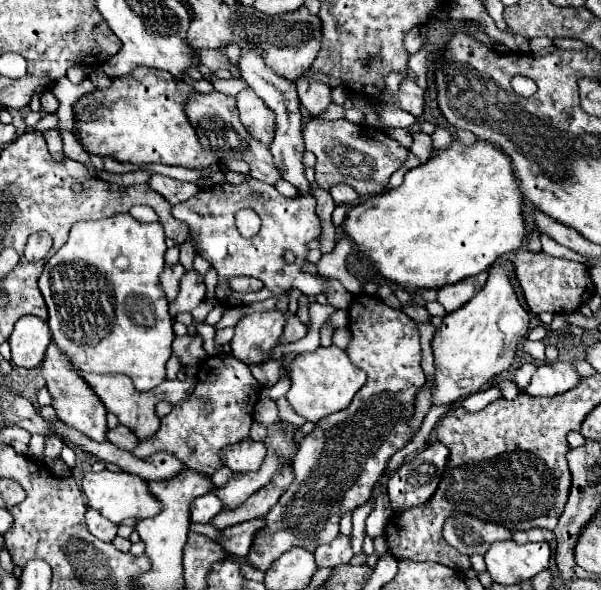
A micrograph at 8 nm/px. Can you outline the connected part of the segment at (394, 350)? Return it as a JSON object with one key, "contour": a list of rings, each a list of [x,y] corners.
{"contour":[[[358,295],[350,305],[350,331],[352,331],[352,341],[346,353],[352,359],[352,363],[356,363],[360,369],[366,371],[368,375],[366,385],[356,393],[356,399],[352,399],[352,403],[344,411],[320,419],[314,431],[302,437],[302,441],[298,443],[298,453],[292,465],[296,477],[292,485],[284,491],[284,495],[278,499],[278,503],[264,515],[266,525],[256,533],[248,557],[244,557],[244,561],[254,569],[268,571],[272,561],[276,561],[282,553],[290,551],[292,547],[302,547],[314,553],[316,547],[336,539],[342,515],[354,511],[356,507],[364,505],[370,499],[374,483],[384,473],[388,459],[414,437],[408,429],[408,423],[414,413],[416,395],[426,383],[424,371],[420,367],[422,351],[420,351],[420,335],[416,323],[404,311],[396,311],[374,297]]]}

